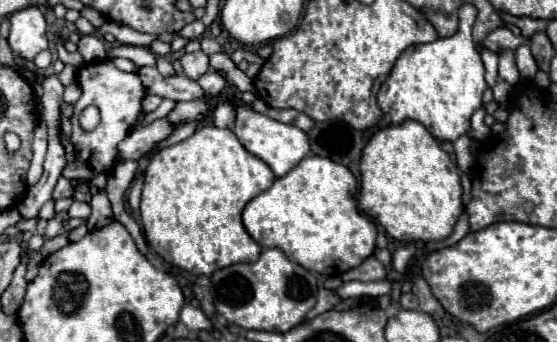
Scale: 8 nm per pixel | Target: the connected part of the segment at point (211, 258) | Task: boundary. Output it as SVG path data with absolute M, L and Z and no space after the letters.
M200 125L192 137L158 151L146 169L142 203L140 203L140 224L146 233L148 245L170 265L186 269L192 275L212 275L216 269L232 263L252 263L260 255L260 245L246 233L242 225L244 205L266 191L274 181L272 169L246 151L238 137L230 129L216 125Z

